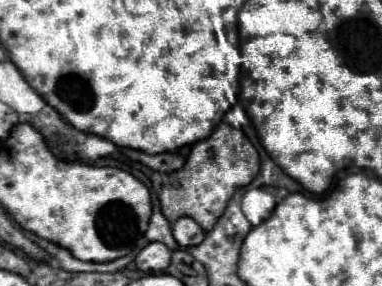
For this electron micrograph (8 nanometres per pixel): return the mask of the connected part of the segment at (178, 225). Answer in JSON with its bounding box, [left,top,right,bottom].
[173,216,205,248]

